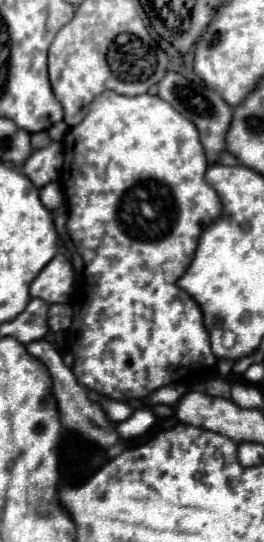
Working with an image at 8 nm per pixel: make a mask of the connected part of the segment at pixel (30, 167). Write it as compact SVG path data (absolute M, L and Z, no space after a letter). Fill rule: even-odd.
M51 141L49 145L31 153L23 167L23 173L33 181L35 187L43 187L49 181L57 181L61 165L63 165L61 141Z

